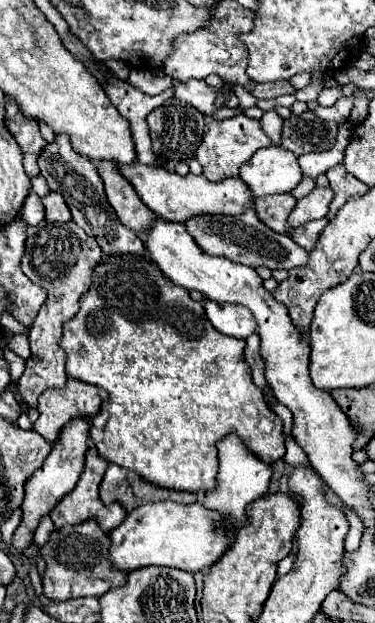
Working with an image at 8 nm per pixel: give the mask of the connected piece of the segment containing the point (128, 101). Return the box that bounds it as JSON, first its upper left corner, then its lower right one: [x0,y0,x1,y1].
[105,76,174,164]

